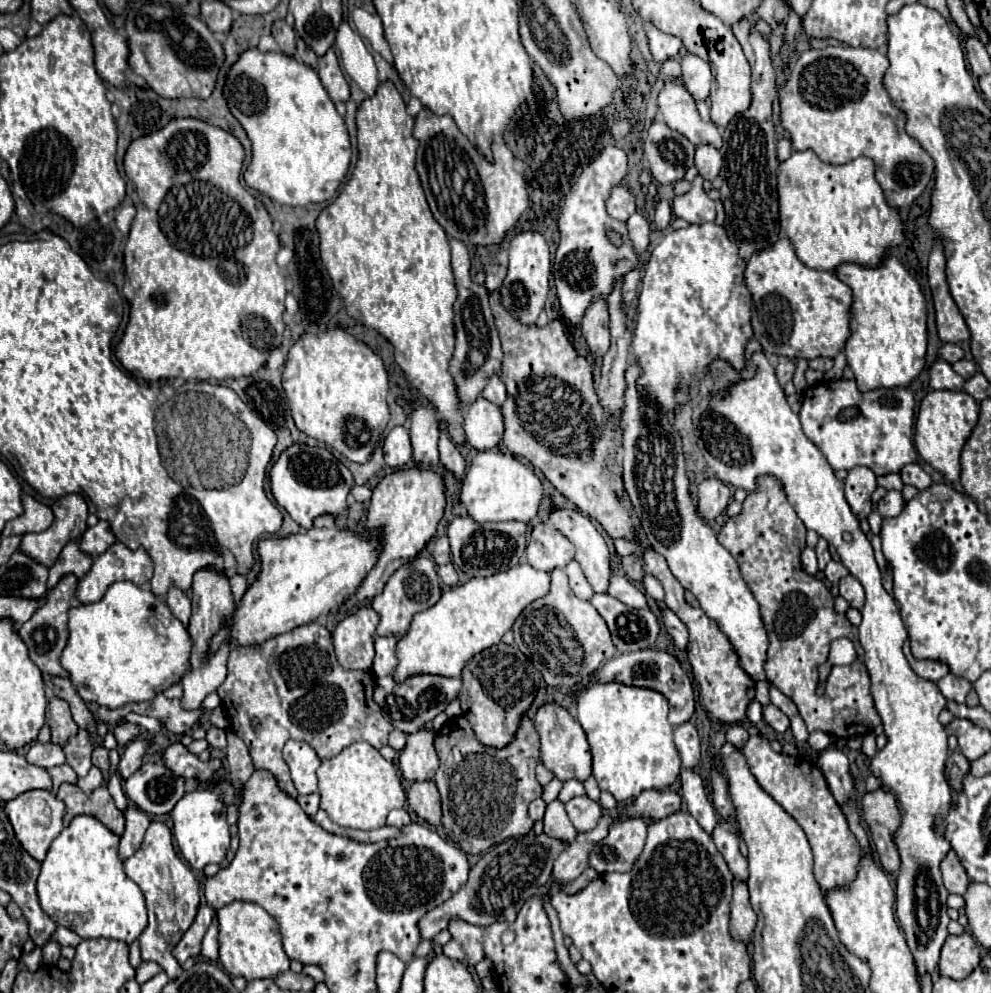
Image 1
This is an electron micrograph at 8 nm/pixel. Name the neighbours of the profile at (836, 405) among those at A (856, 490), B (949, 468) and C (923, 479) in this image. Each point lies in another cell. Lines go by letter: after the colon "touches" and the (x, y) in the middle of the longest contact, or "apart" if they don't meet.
A: touches (865, 467)
B: touches (913, 439)
C: touches (906, 464)

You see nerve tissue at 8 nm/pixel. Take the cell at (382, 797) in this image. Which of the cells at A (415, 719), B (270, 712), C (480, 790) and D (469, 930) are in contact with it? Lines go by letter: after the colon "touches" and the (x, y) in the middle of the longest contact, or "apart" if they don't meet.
A: apart
B: touches (350, 745)
C: apart
D: apart

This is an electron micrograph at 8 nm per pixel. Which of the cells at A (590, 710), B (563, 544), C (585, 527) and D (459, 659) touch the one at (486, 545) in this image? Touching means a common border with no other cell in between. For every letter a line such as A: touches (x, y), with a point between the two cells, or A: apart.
A: apart
B: touches (526, 544)
C: apart
D: touches (499, 571)

